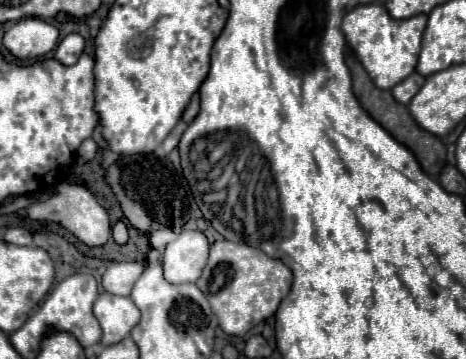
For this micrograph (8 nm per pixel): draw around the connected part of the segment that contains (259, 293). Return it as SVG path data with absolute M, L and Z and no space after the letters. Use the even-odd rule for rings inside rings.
M221 240L211 244L209 262L197 280L197 286L209 298L221 330L229 336L243 336L253 324L275 314L281 298L289 294L291 282L293 274L281 260L273 260L257 248Z

